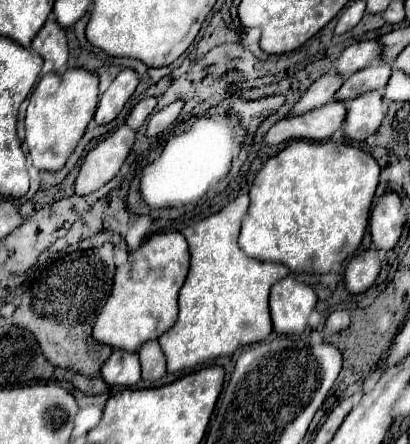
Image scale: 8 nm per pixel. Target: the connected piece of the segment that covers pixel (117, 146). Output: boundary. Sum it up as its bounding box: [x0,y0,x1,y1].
[75,125,135,195]

